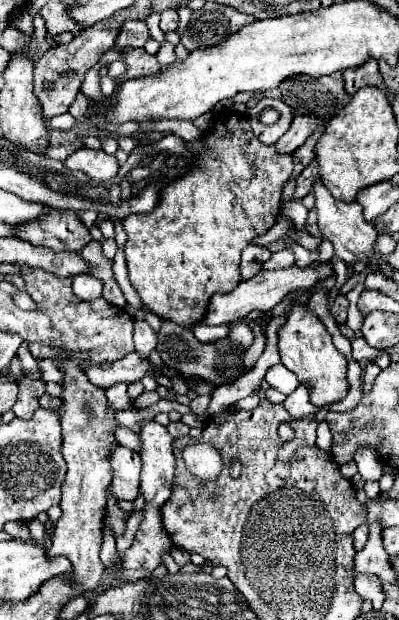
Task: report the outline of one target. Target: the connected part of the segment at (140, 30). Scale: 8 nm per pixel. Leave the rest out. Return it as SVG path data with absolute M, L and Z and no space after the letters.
M124 21L120 27L120 33L116 37L116 43L110 51L106 51L102 55L102 65L108 65L112 61L122 61L124 53L128 53L126 49L134 49L134 47L144 47L144 43L150 39L148 27L140 21Z

